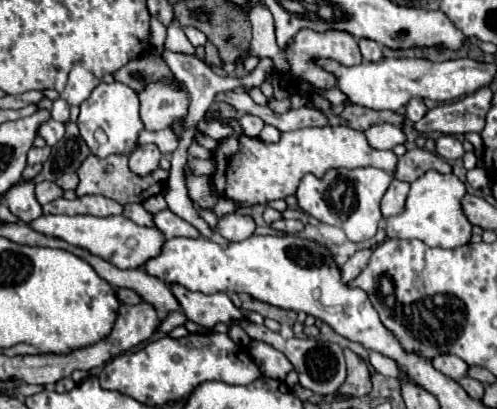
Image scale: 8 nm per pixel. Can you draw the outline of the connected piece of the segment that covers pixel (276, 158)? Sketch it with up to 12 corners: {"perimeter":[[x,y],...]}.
{"perimeter":[[240,122],[214,150],[216,194],[244,208],[294,196],[304,174],[398,156],[348,126],[266,144]]}

